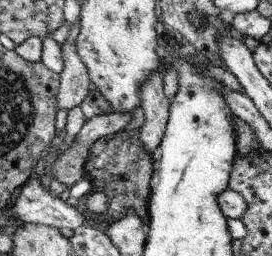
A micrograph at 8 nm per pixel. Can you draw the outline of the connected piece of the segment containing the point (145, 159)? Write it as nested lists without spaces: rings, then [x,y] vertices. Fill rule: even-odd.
[[[125,129],[109,136],[98,138],[91,147],[85,165],[84,179],[90,180],[98,192],[102,192],[107,198],[107,210],[101,214],[92,215],[95,220],[115,222],[119,220],[128,210],[134,210],[137,216],[147,223],[147,203],[150,193],[150,180],[153,174],[154,158],[144,149],[138,129]]]

